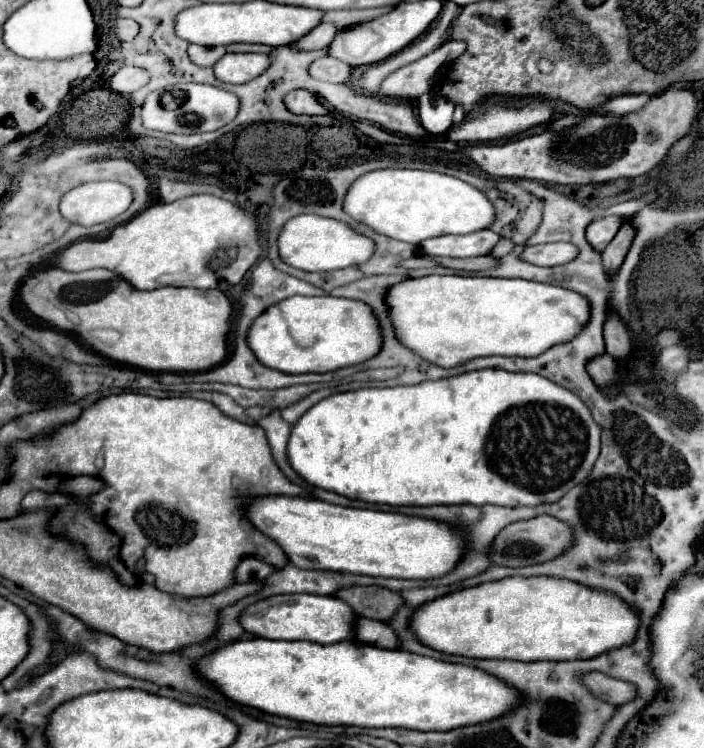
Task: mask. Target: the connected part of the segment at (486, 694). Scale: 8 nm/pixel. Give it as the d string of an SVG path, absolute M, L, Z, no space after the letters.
M264 638L240 640L198 660L198 672L238 704L324 726L394 726L418 732L448 732L464 728L466 724L496 720L502 712L510 712L510 708L518 708L518 704L522 704L522 700L518 700L518 692L514 692L504 680L498 680L480 668L442 662L406 650L370 648L370 644L358 644L356 640L328 646L314 642L274 642Z

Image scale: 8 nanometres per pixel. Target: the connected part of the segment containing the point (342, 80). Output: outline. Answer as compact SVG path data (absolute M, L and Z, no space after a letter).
M332 56L320 58L310 64L310 74L314 78L320 78L324 82L334 82L334 84L348 84L352 82L354 68L348 64L342 64L340 60L334 60Z

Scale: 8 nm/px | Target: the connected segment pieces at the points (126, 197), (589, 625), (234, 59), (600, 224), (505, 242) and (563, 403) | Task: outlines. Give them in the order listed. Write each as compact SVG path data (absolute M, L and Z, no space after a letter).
M86 182L62 198L60 212L72 224L94 226L124 214L132 202L134 192L122 182Z
M548 576L502 578L464 588L424 604L410 628L430 648L468 658L588 660L610 648L622 648L638 632L638 612L610 592Z
M224 54L214 64L214 74L220 82L244 84L260 76L268 68L266 54Z
M604 216L604 218L596 218L594 222L588 224L586 228L586 240L598 250L602 252L610 240L616 236L616 232L622 226L622 218L620 216Z
M502 238L502 240L496 244L496 248L492 250L492 254L490 254L490 256L494 256L494 258L502 258L502 256L510 254L512 250L514 250L514 242L512 242L512 240L508 240L508 238Z
M476 370L416 386L360 388L328 396L294 424L288 456L308 484L372 504L538 506L560 500L590 476L600 456L600 428L574 392L548 378Z

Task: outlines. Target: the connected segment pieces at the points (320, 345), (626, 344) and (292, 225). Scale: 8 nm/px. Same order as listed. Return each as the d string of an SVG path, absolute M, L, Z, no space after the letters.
M292 296L270 306L248 332L248 346L256 358L286 374L334 372L362 364L382 348L382 330L368 304L334 296Z
M610 314L610 318L604 324L604 340L606 340L606 352L610 352L610 356L614 360L622 360L630 354L630 336L628 336L628 328L622 324L622 320L614 314Z
M302 214L284 224L278 238L278 248L280 248L280 258L294 268L306 272L328 272L368 262L376 250L376 244L368 236L350 228L346 222L314 214Z

